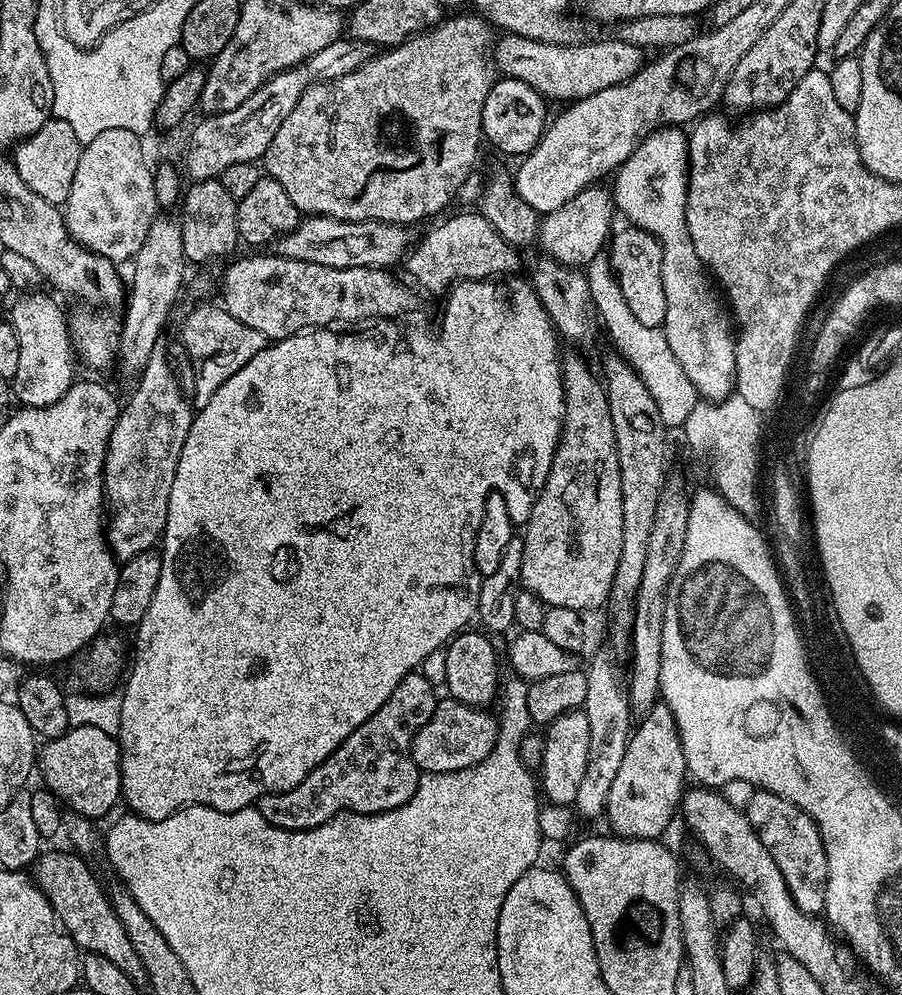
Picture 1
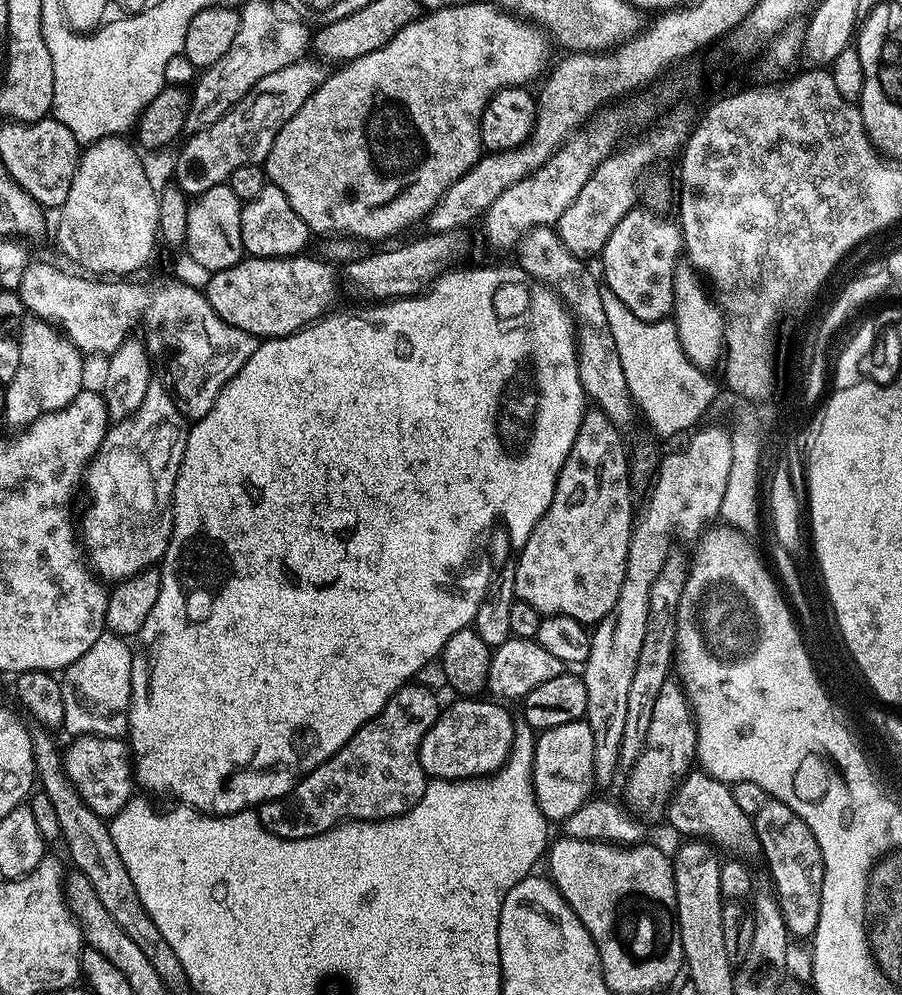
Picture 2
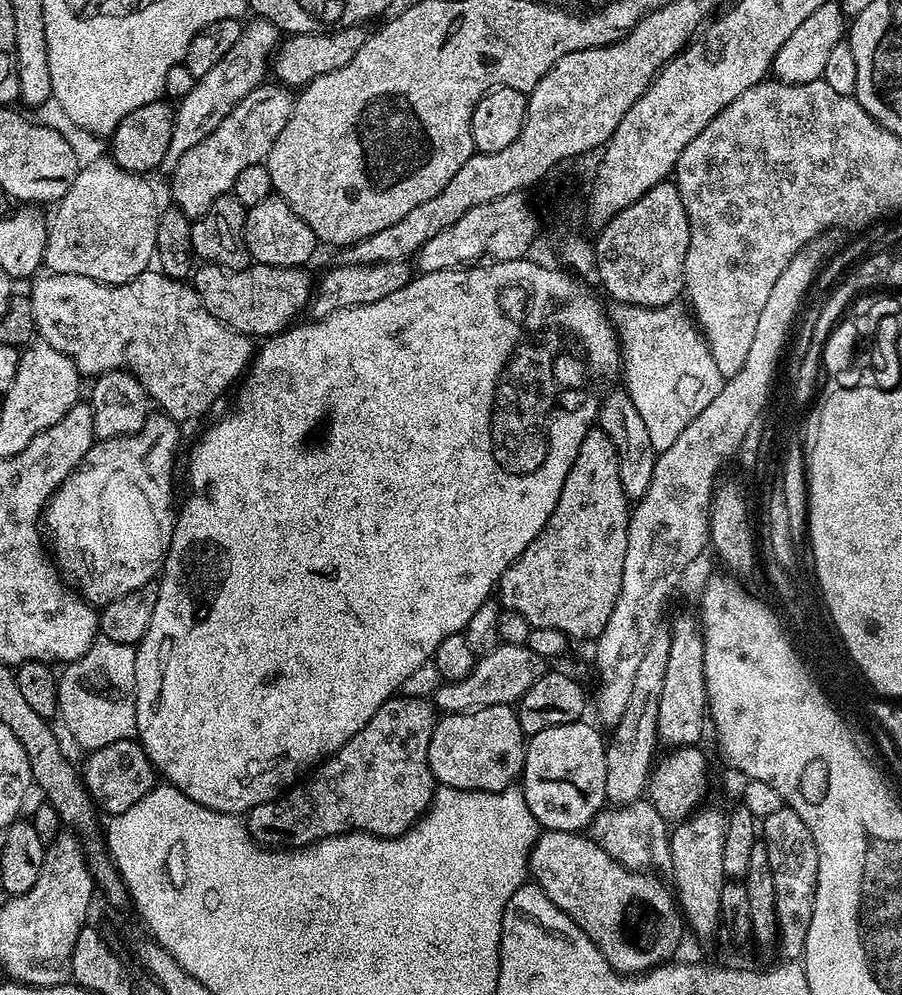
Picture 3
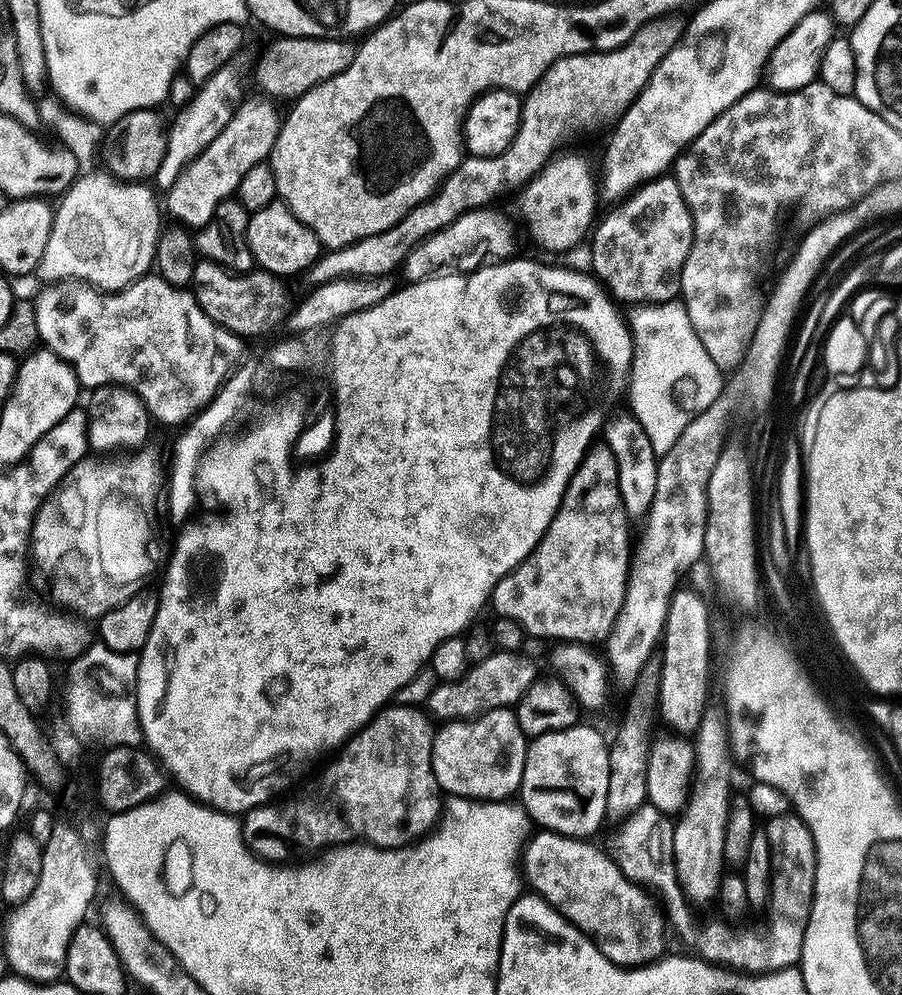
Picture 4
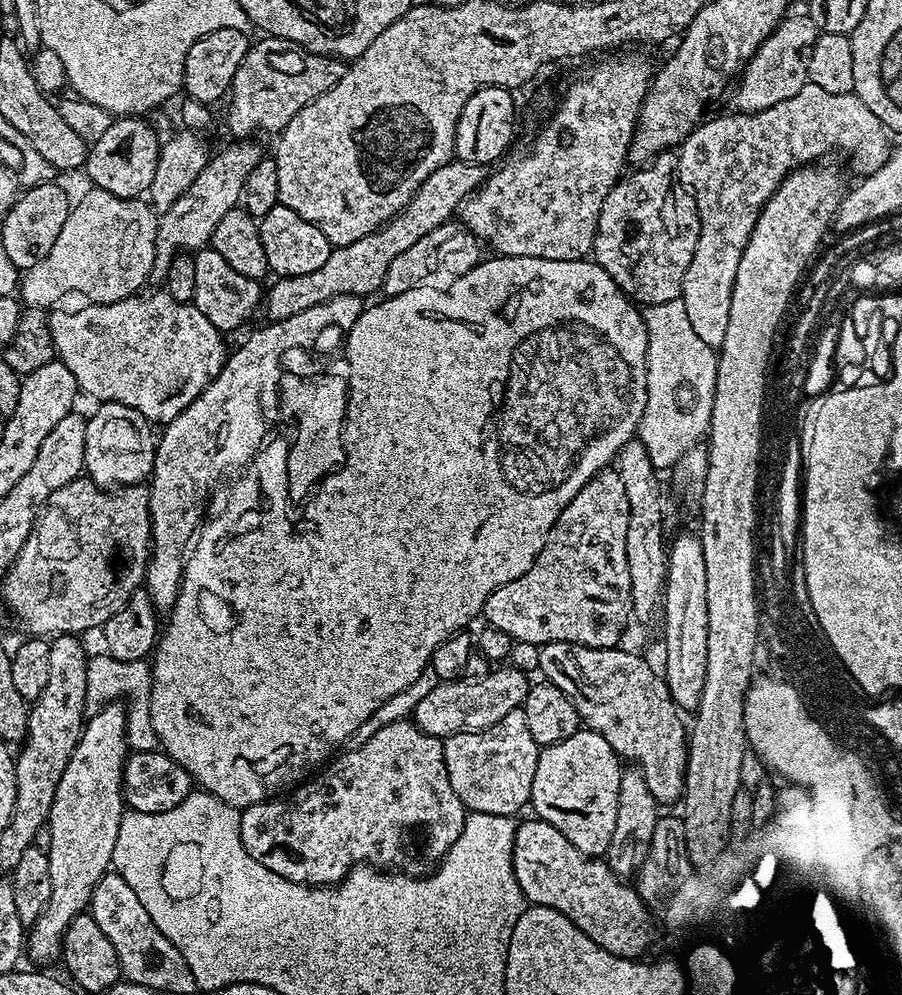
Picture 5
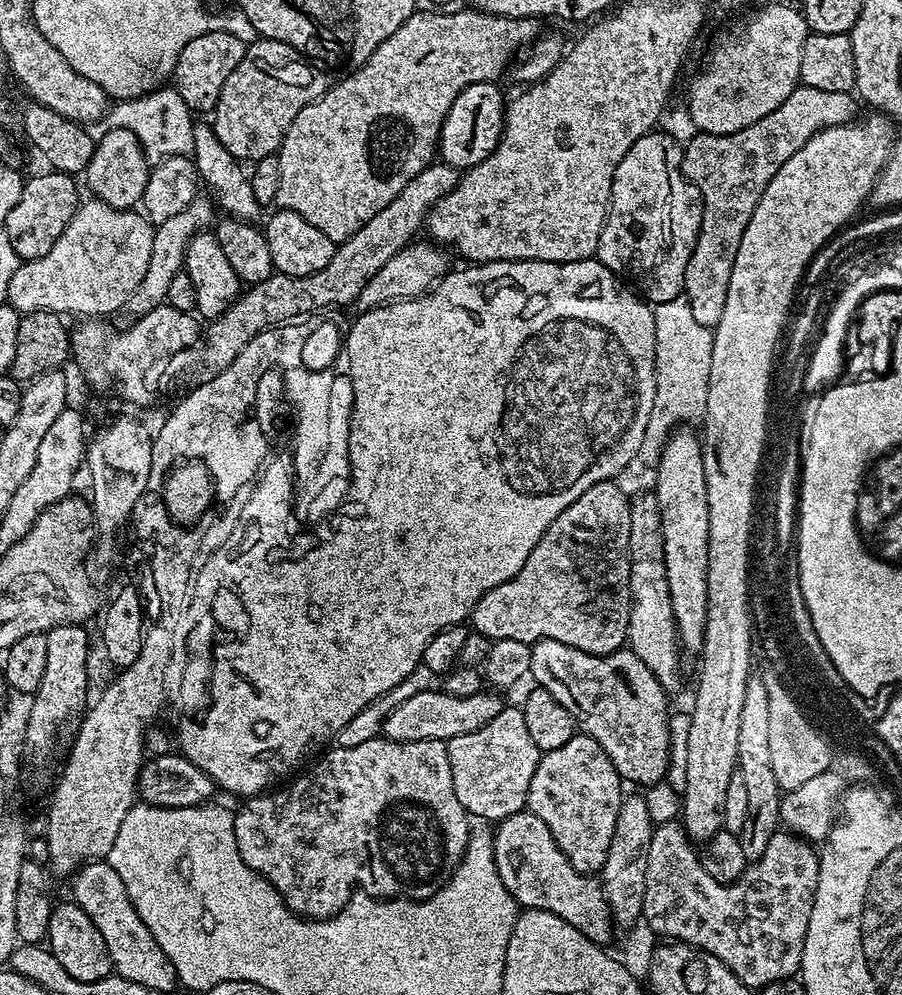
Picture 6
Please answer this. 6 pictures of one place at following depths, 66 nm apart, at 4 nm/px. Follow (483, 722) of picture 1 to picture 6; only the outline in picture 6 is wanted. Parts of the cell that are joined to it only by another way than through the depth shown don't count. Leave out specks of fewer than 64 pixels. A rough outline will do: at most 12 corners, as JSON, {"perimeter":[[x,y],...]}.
{"perimeter":[[523,707],[447,741],[469,817],[525,811],[542,754]]}

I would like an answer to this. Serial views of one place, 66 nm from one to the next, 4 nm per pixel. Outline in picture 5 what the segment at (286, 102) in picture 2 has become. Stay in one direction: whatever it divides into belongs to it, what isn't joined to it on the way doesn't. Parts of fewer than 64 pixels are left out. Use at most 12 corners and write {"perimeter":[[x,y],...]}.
{"perimeter":[[248,138],[209,159],[159,213],[151,279],[211,241],[262,159]]}

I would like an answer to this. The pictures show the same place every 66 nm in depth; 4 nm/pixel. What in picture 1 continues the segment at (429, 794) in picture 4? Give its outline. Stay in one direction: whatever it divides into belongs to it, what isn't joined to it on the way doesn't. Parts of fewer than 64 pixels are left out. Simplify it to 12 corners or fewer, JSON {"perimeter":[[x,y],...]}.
{"perimeter":[[420,670],[298,786],[254,807],[287,832],[389,812],[420,785]]}

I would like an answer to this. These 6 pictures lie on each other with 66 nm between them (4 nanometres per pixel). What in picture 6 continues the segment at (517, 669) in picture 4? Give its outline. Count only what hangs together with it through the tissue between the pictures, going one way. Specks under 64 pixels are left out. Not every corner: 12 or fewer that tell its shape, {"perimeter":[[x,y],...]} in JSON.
{"perimeter":[[431,690],[384,720],[398,742],[449,741],[505,707],[492,690]]}

